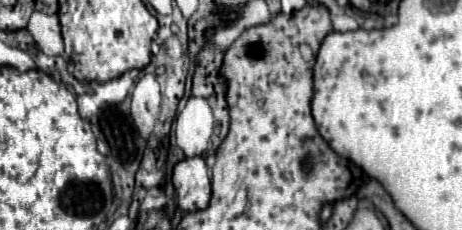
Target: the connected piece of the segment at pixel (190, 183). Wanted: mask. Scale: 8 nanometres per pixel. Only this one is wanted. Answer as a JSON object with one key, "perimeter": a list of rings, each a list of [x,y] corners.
{"perimeter":[[[189,157],[189,159],[179,161],[173,169],[173,185],[177,191],[177,205],[181,211],[197,211],[199,207],[207,207],[211,199],[211,181],[209,181],[205,159]]]}

